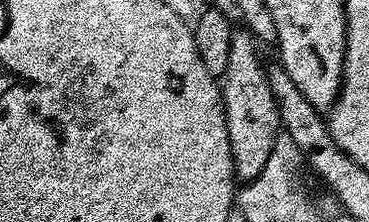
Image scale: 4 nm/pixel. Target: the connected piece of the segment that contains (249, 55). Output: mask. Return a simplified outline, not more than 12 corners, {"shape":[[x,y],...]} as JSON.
{"shape":[[235,29],[221,94],[240,180],[281,134],[260,44]]}

